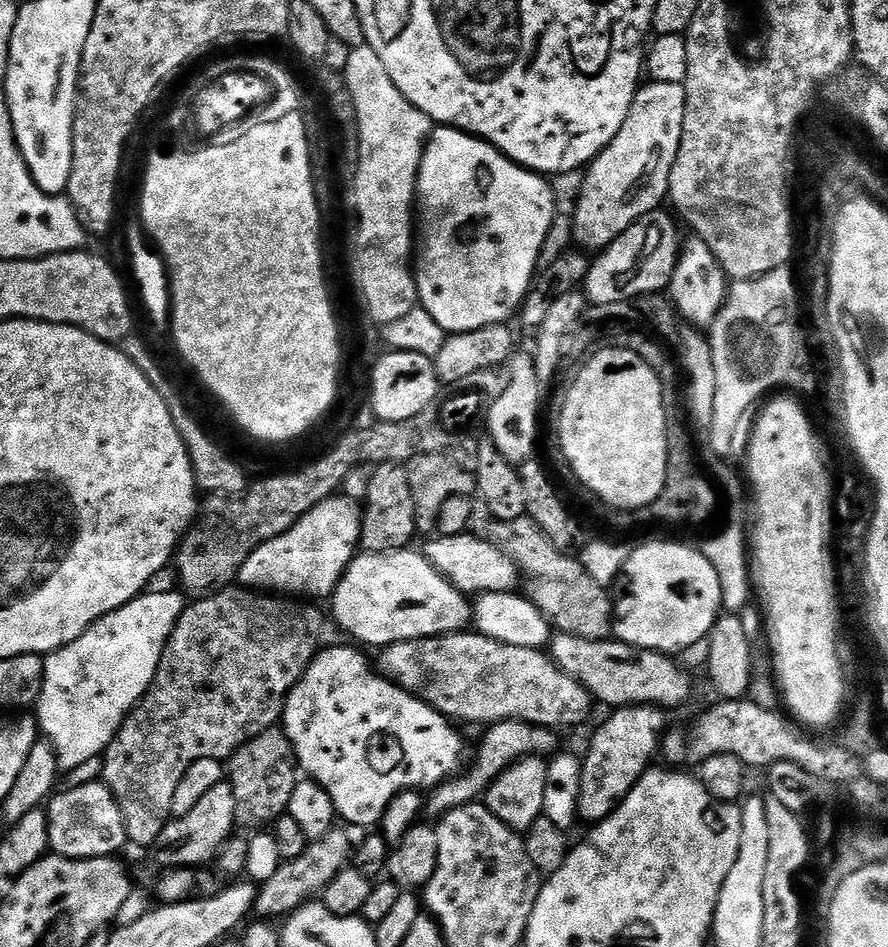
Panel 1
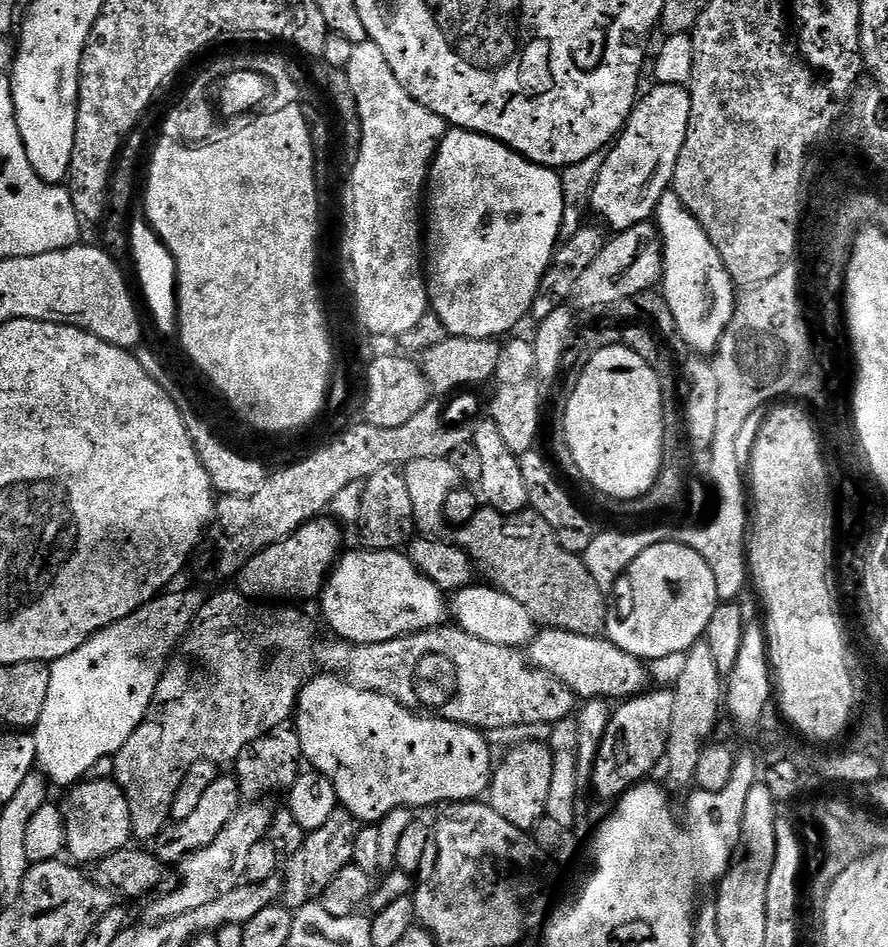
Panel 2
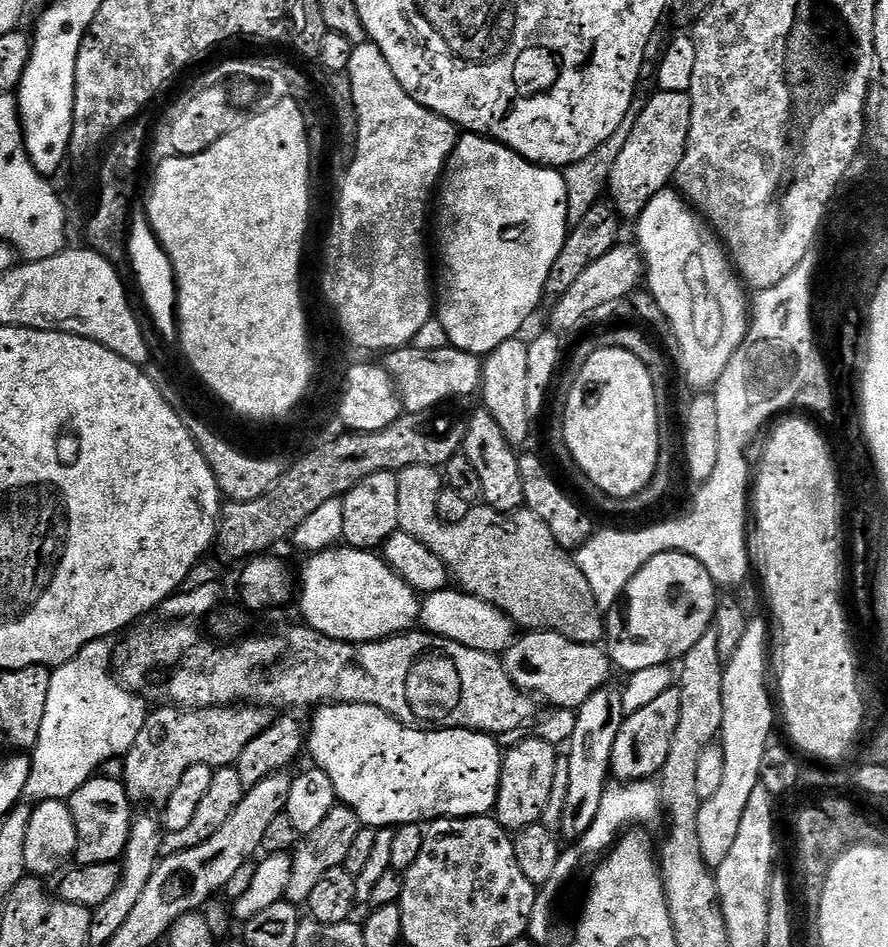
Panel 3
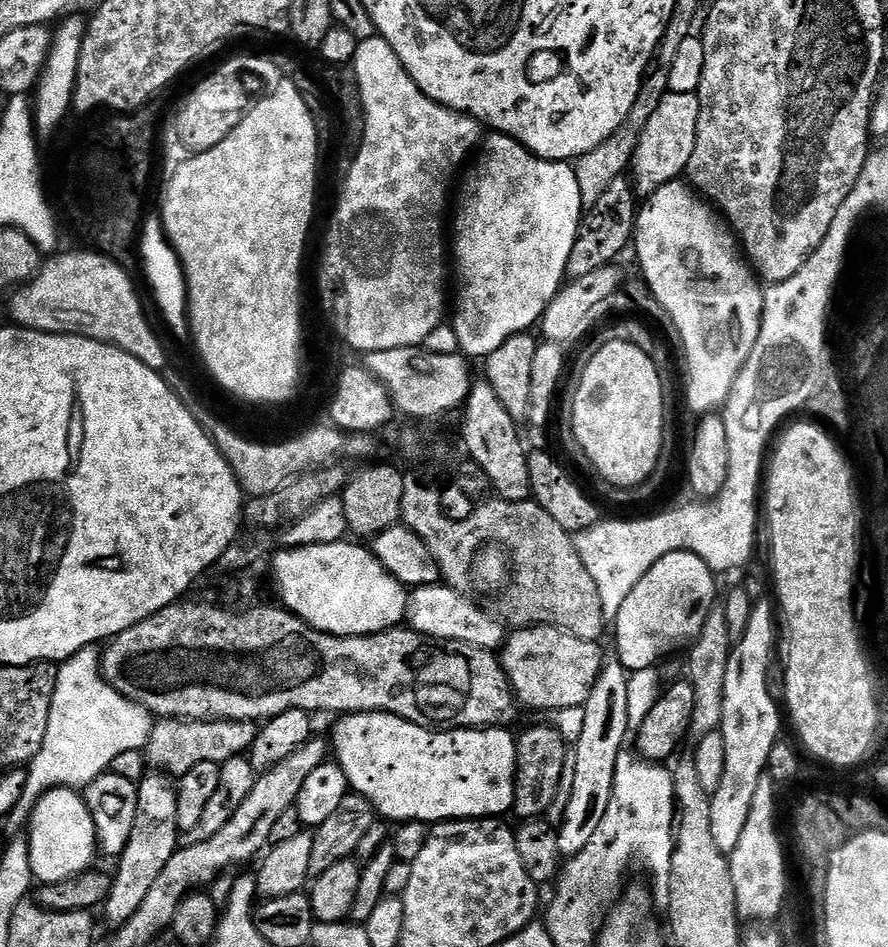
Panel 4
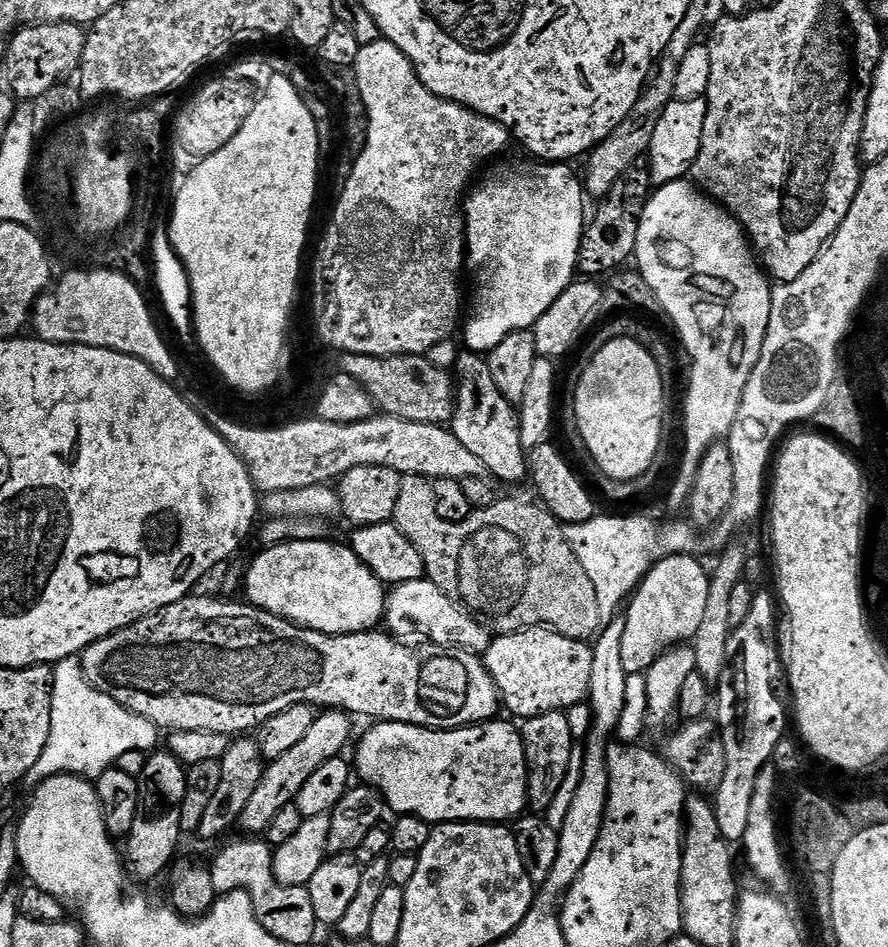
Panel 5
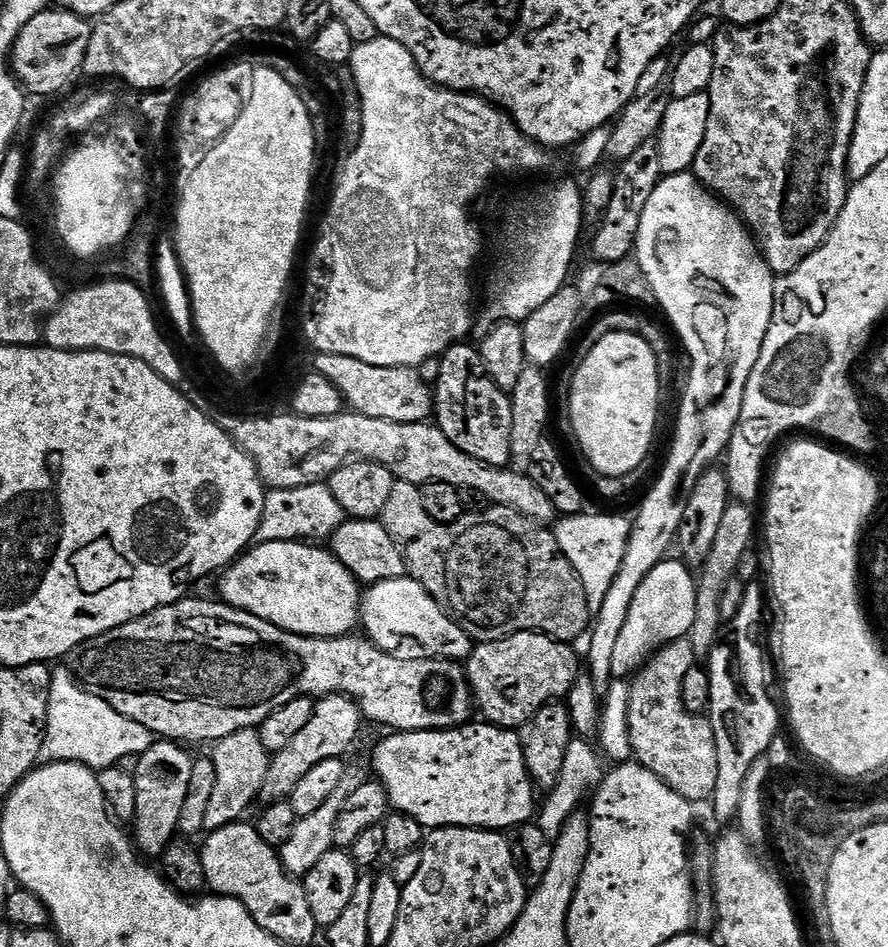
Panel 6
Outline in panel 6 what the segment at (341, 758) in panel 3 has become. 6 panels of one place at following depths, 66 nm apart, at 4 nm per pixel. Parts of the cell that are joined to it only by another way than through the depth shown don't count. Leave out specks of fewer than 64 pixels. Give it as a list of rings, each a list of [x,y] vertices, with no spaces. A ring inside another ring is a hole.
[[[487,722],[479,723],[431,732],[388,734],[377,746],[372,764],[376,767],[375,779],[388,791],[389,805],[397,812],[410,814],[410,818],[418,818],[425,830],[511,830],[529,823],[538,808],[538,792],[528,776],[519,735]]]

